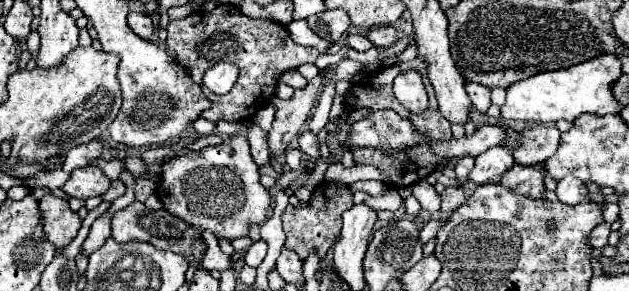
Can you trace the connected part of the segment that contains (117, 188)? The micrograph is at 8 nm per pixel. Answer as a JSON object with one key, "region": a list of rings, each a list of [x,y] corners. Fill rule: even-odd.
{"region":[[[116,179],[116,181],[110,181],[108,193],[106,193],[106,195],[100,195],[100,197],[102,197],[102,201],[114,201],[114,199],[118,199],[120,195],[124,195],[124,191],[126,191],[124,183]]]}

